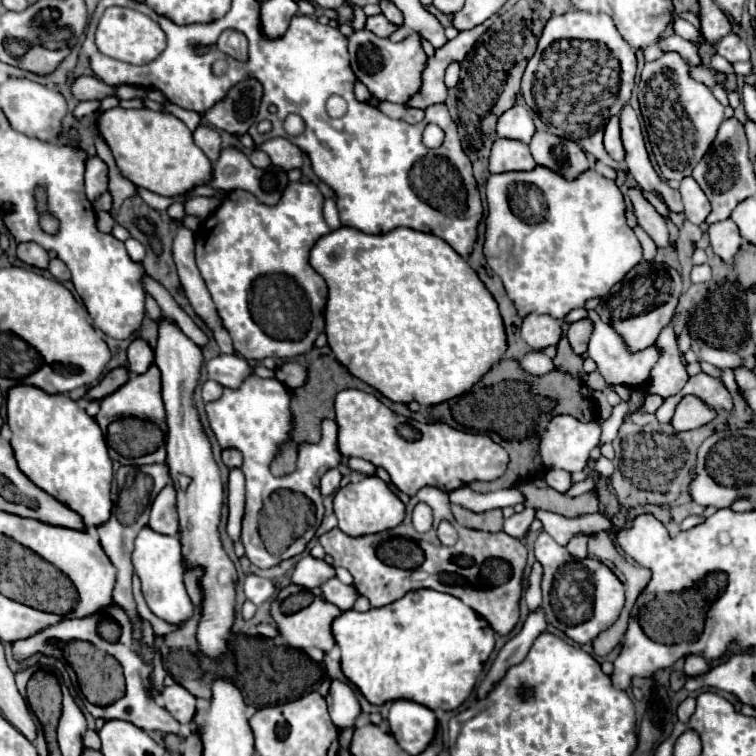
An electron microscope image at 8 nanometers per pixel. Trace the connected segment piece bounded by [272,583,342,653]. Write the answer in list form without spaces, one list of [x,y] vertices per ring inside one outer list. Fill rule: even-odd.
[[[293,583],[283,588],[279,592],[277,599],[272,603],[272,617],[274,617],[274,621],[276,621],[276,627],[278,627],[280,635],[282,635],[290,645],[300,647],[300,649],[316,647],[316,649],[320,649],[320,651],[326,653],[326,651],[330,651],[330,649],[336,645],[334,635],[332,635],[332,621],[334,621],[342,611],[340,611],[336,605],[328,603],[328,601],[322,597],[322,591],[320,591],[320,589],[314,589],[314,591],[312,591],[312,593],[314,593],[314,601],[312,601],[306,609],[298,611],[298,613],[292,613],[292,615],[284,615],[281,609],[281,602],[302,589],[299,585],[294,585]]]

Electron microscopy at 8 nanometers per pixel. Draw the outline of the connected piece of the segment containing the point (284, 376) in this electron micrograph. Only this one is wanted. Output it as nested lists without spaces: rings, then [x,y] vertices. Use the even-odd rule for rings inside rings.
[[[288,361],[288,363],[284,363],[282,367],[276,369],[276,377],[278,377],[278,381],[284,383],[288,389],[298,389],[298,387],[302,387],[302,385],[306,383],[306,379],[308,379],[308,369],[306,369],[304,365],[296,363],[296,361],[294,361],[294,363]]]

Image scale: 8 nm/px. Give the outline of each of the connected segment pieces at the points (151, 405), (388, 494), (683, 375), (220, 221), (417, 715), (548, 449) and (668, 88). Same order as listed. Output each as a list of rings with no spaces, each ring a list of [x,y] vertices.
[[[152,365],[144,375],[134,375],[126,385],[102,399],[96,415],[100,429],[106,431],[106,427],[120,417],[138,417],[150,419],[158,423],[161,430],[166,430],[166,411],[160,391],[160,371],[156,365]]]
[[[366,477],[358,483],[348,483],[346,487],[340,487],[334,495],[334,513],[338,517],[338,527],[352,535],[370,535],[378,531],[392,529],[402,523],[406,515],[404,503],[398,499],[398,495],[378,477]]]
[[[670,325],[662,329],[656,345],[662,349],[662,355],[652,369],[652,379],[650,379],[648,391],[660,395],[662,399],[668,399],[682,391],[682,387],[688,383],[690,375],[686,373],[686,367],[680,359],[676,335]]]
[[[302,181],[288,183],[276,205],[264,205],[248,191],[230,191],[220,201],[220,207],[206,219],[206,223],[202,221],[196,231],[198,269],[216,303],[224,327],[232,337],[234,351],[248,361],[262,361],[266,357],[286,359],[286,357],[304,355],[314,347],[318,333],[324,329],[324,309],[326,309],[328,289],[324,279],[308,263],[310,249],[314,247],[314,243],[322,235],[328,235],[332,231],[324,221],[322,207],[324,207],[324,197],[314,183],[302,183]]]
[[[404,699],[390,703],[388,721],[394,739],[410,755],[422,753],[434,741],[438,727],[434,711],[420,703]]]
[[[554,415],[548,423],[548,429],[540,435],[540,455],[544,463],[548,467],[566,469],[570,473],[582,471],[586,467],[590,451],[600,441],[600,425],[602,419],[598,419],[598,423],[582,423],[578,419],[570,419],[570,415]]]
[[[664,53],[660,59],[644,65],[642,81],[638,83],[638,99],[652,153],[664,179],[682,181],[692,175],[696,163],[716,139],[718,127],[724,121],[724,107],[706,85],[690,79],[688,63],[678,53]]]

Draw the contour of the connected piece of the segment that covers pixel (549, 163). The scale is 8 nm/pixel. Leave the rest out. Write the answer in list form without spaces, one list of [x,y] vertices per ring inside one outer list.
[[[548,131],[534,133],[530,141],[530,151],[538,165],[550,167],[560,175],[566,175],[566,179],[574,179],[590,167],[584,151],[574,141],[562,139]]]

